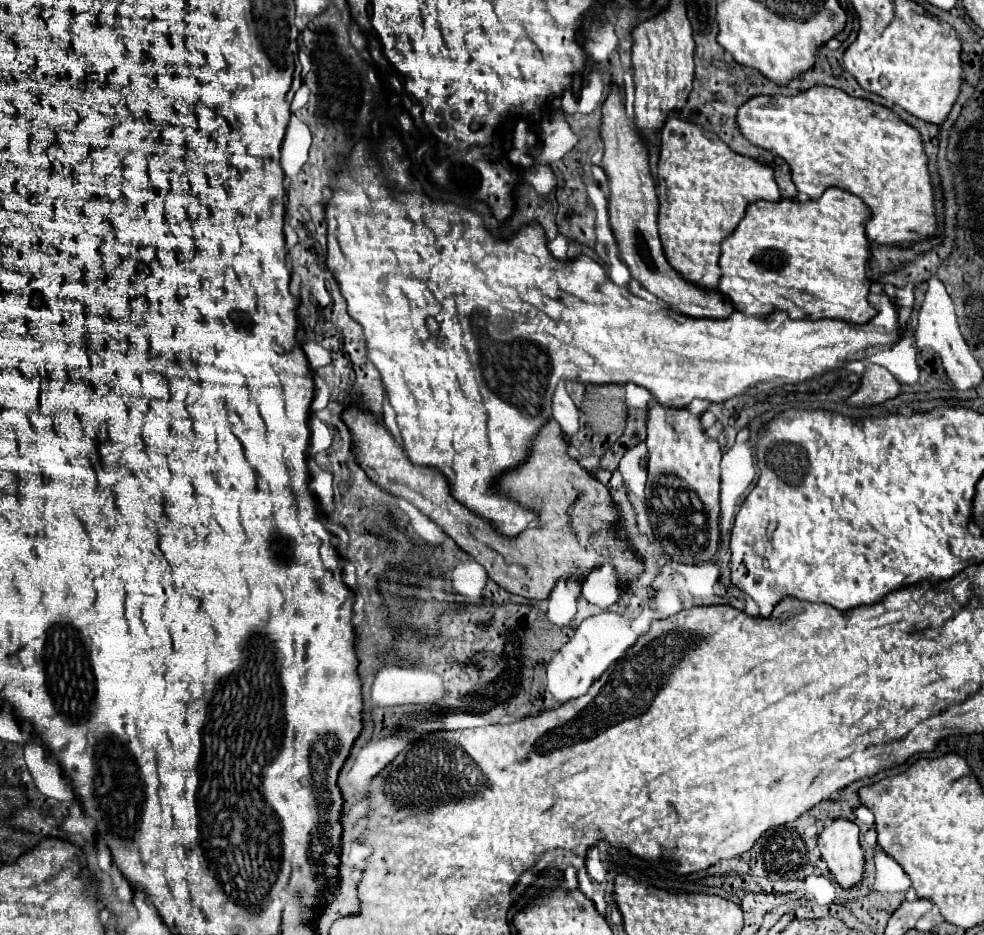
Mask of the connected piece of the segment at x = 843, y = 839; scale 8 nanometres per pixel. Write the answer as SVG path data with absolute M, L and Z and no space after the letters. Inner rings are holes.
M844 818L832 820L818 836L818 850L824 862L828 864L830 876L840 884L840 888L844 890L860 888L860 882L864 878L864 850L858 842L858 826L854 822L844 820Z

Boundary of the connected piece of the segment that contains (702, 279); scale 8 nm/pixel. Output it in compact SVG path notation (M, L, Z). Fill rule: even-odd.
M676 116L668 118L662 134L660 134L660 160L658 160L658 200L660 200L660 212L658 212L658 230L660 230L660 240L664 246L664 252L668 256L670 266L684 278L690 280L692 284L700 286L702 290L716 290L722 270L718 266L720 258L720 242L728 238L738 222L744 218L746 208L752 202L758 200L768 200L768 202L778 202L780 200L780 190L774 180L774 172L770 174L770 166L760 164L754 158L736 154L730 150L716 134L680 120Z

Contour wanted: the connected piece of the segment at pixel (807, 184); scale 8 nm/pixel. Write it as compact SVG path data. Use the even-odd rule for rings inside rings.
M814 86L798 96L758 96L748 100L738 110L738 124L746 140L782 156L790 164L798 192L806 194L810 200L818 200L830 186L838 186L862 198L872 210L872 218L866 224L866 236L874 244L908 248L928 236L936 236L934 190L920 132L900 120L890 108L870 100L852 98L838 88Z

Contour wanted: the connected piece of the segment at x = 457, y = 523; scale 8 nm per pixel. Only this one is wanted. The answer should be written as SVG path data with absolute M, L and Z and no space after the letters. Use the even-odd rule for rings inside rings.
M348 408L342 416L352 432L358 462L368 478L386 488L386 492L412 502L468 556L482 564L488 578L506 592L526 596L528 600L546 600L558 580L576 578L578 582L584 582L592 570L608 562L614 566L618 588L622 590L644 570L644 564L636 556L632 544L618 536L616 526L620 522L620 514L610 492L568 456L568 442L564 440L562 428L556 420L548 420L548 424L538 432L528 460L520 468L504 474L498 482L500 490L512 500L540 512L538 528L524 530L518 538L510 540L498 534L488 520L472 514L456 502L444 474L434 468L414 466L386 426L376 422L370 412Z

